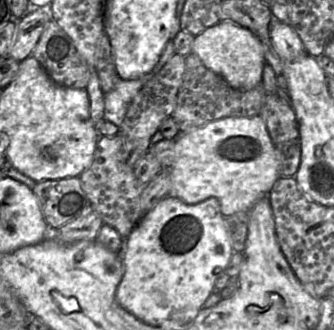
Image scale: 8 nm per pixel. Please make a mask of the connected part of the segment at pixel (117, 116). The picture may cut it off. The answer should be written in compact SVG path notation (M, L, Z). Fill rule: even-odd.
M149 74L134 80L118 76L113 89L104 94L104 119L120 127L132 100L149 80Z

